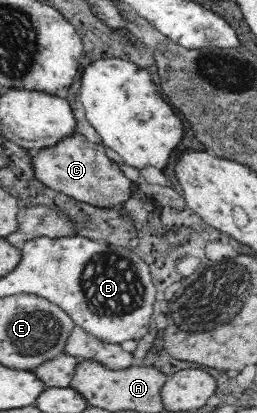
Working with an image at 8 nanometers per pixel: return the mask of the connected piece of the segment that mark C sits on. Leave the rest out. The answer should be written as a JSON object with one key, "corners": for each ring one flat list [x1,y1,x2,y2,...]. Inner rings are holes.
{"corners":[[74,132,71,136,61,139,58,145,32,151,31,166,36,179,44,185,90,205,113,207,118,203,124,203,131,196,131,181,124,175,120,165,106,156,106,146,89,141,82,133]]}

